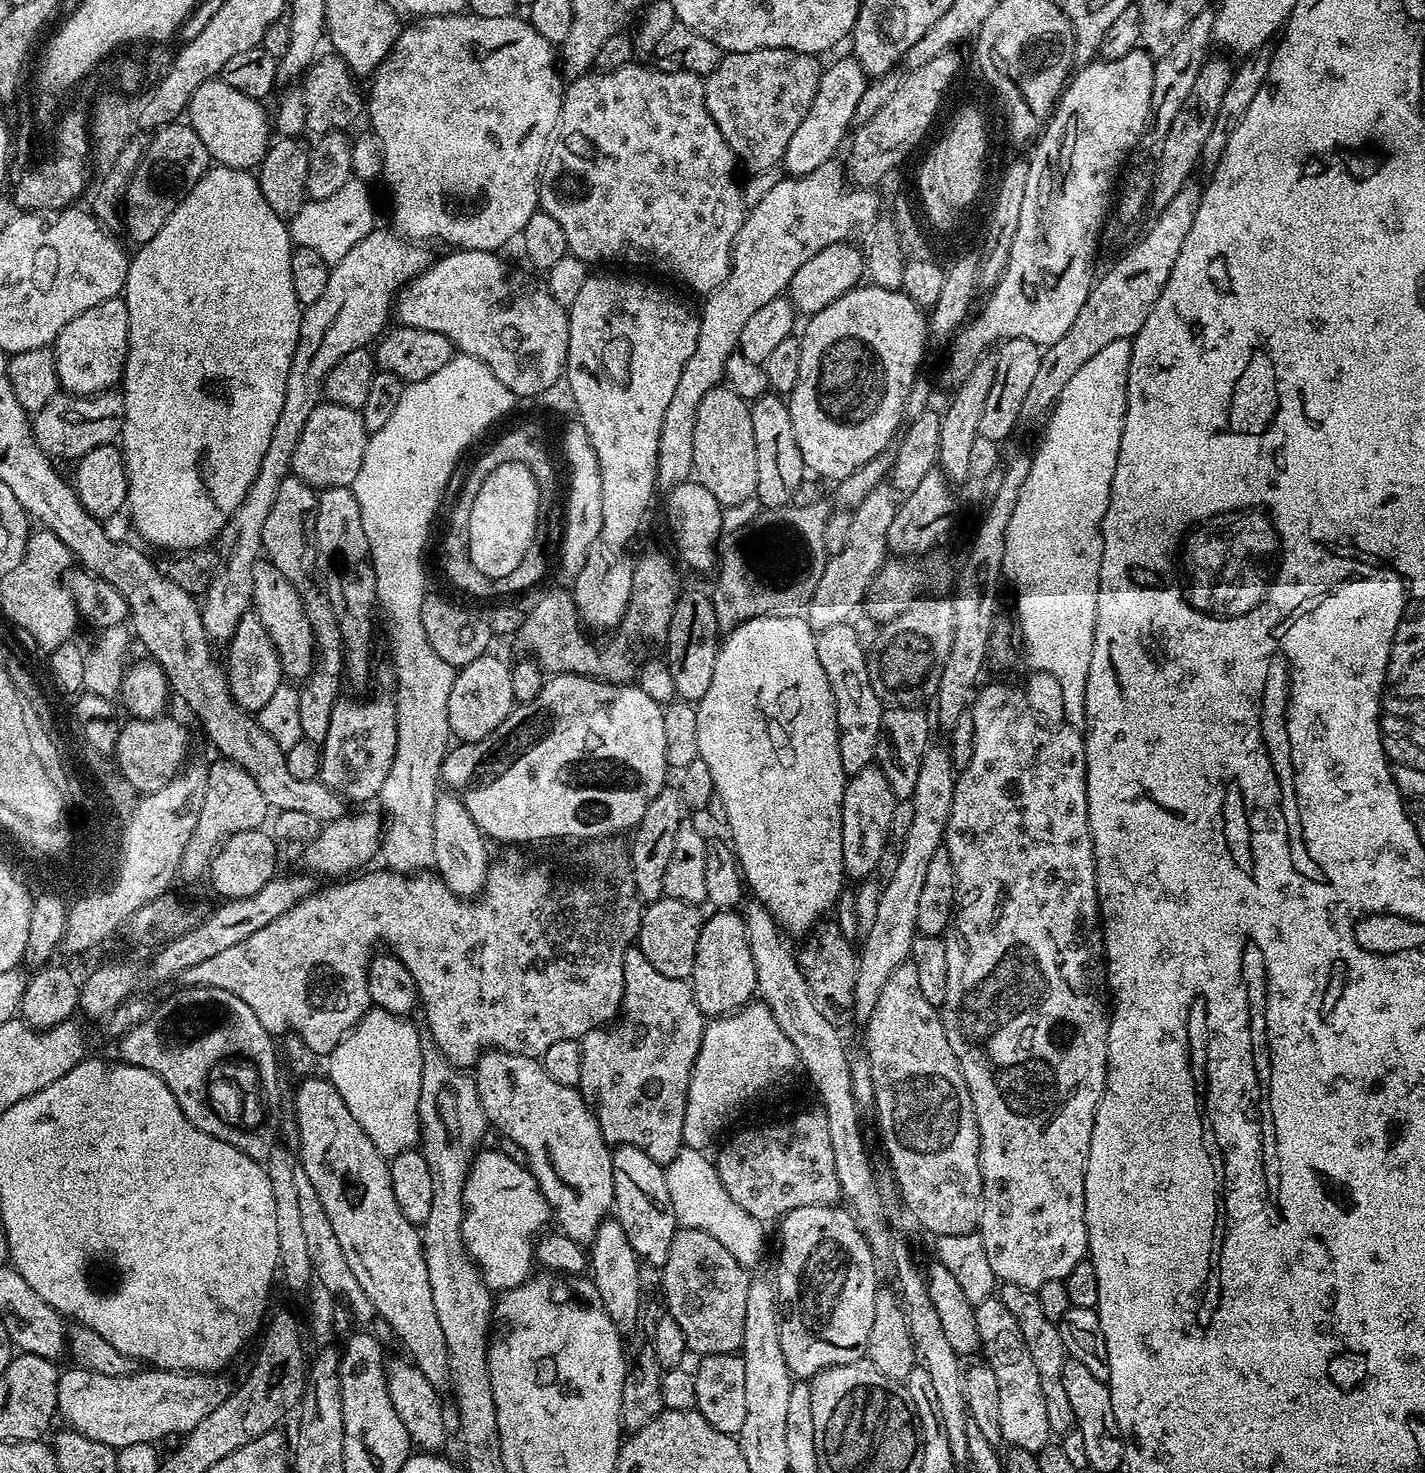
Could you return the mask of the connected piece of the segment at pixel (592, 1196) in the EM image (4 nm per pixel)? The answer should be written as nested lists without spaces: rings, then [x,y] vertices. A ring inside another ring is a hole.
[[[489,1050],[474,1066],[474,1079],[478,1098],[482,1102],[484,1119],[508,1140],[513,1140],[524,1151],[523,1159],[532,1177],[538,1182],[546,1198],[551,1215],[559,1231],[581,1246],[587,1245],[600,1229],[600,1223],[609,1219],[614,1205],[614,1174],[612,1173],[612,1148],[604,1141],[596,1114],[576,1088],[554,1082],[539,1059],[519,1056],[513,1052]]]

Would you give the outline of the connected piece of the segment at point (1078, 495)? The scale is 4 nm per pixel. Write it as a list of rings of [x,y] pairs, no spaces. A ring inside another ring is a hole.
[[[1120,340],[1104,346],[1094,358],[1090,358],[1061,390],[1050,415],[1047,417],[1048,429],[1044,432],[1044,438],[1040,449],[1032,456],[1030,474],[1022,485],[1022,492],[1018,497],[1018,503],[1014,506],[1014,514],[1010,514],[1010,526],[1006,526],[1006,538],[1004,539],[1004,571],[1003,575],[1016,587],[1016,616],[1020,619],[1018,632],[1024,635],[1022,648],[1028,651],[1029,669],[1052,674],[1058,678],[1062,686],[1063,701],[1065,702],[1064,720],[1067,727],[1084,730],[1088,727],[1086,718],[1086,678],[1090,674],[1090,658],[1094,646],[1094,630],[1096,629],[1096,611],[1098,610],[1098,594],[1096,589],[1100,586],[1100,567],[1102,566],[1102,534],[1100,527],[1104,521],[1104,515],[1108,509],[1110,498],[1110,486],[1114,478],[1114,466],[1118,462],[1118,450],[1122,442],[1122,426],[1126,418],[1126,406],[1128,405],[1128,371],[1130,370],[1130,358],[1132,357],[1132,340]]]

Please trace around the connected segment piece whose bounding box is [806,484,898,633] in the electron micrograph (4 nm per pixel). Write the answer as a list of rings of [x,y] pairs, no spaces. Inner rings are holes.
[[[881,484],[862,498],[858,507],[851,509],[852,521],[846,546],[842,546],[838,554],[828,557],[822,578],[818,578],[818,587],[814,589],[806,609],[806,619],[813,632],[849,623],[857,615],[856,607],[865,603],[872,579],[878,575],[889,555],[888,531],[890,522],[894,522],[897,507],[898,500],[891,487]]]

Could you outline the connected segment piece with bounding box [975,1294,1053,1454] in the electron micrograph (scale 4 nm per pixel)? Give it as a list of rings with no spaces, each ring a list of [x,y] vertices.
[[[999,1295],[986,1297],[981,1304],[975,1305],[975,1310],[980,1352],[994,1370],[994,1378],[998,1378],[1004,1444],[1038,1454],[1049,1447],[1048,1439],[1053,1433],[1046,1418],[1046,1398],[1042,1398],[1038,1370],[1034,1367],[1034,1358],[1030,1358],[1030,1350],[1026,1350],[1026,1338],[1022,1338],[1022,1330],[1018,1330],[1014,1314],[1006,1310],[1006,1302],[1002,1302]]]

